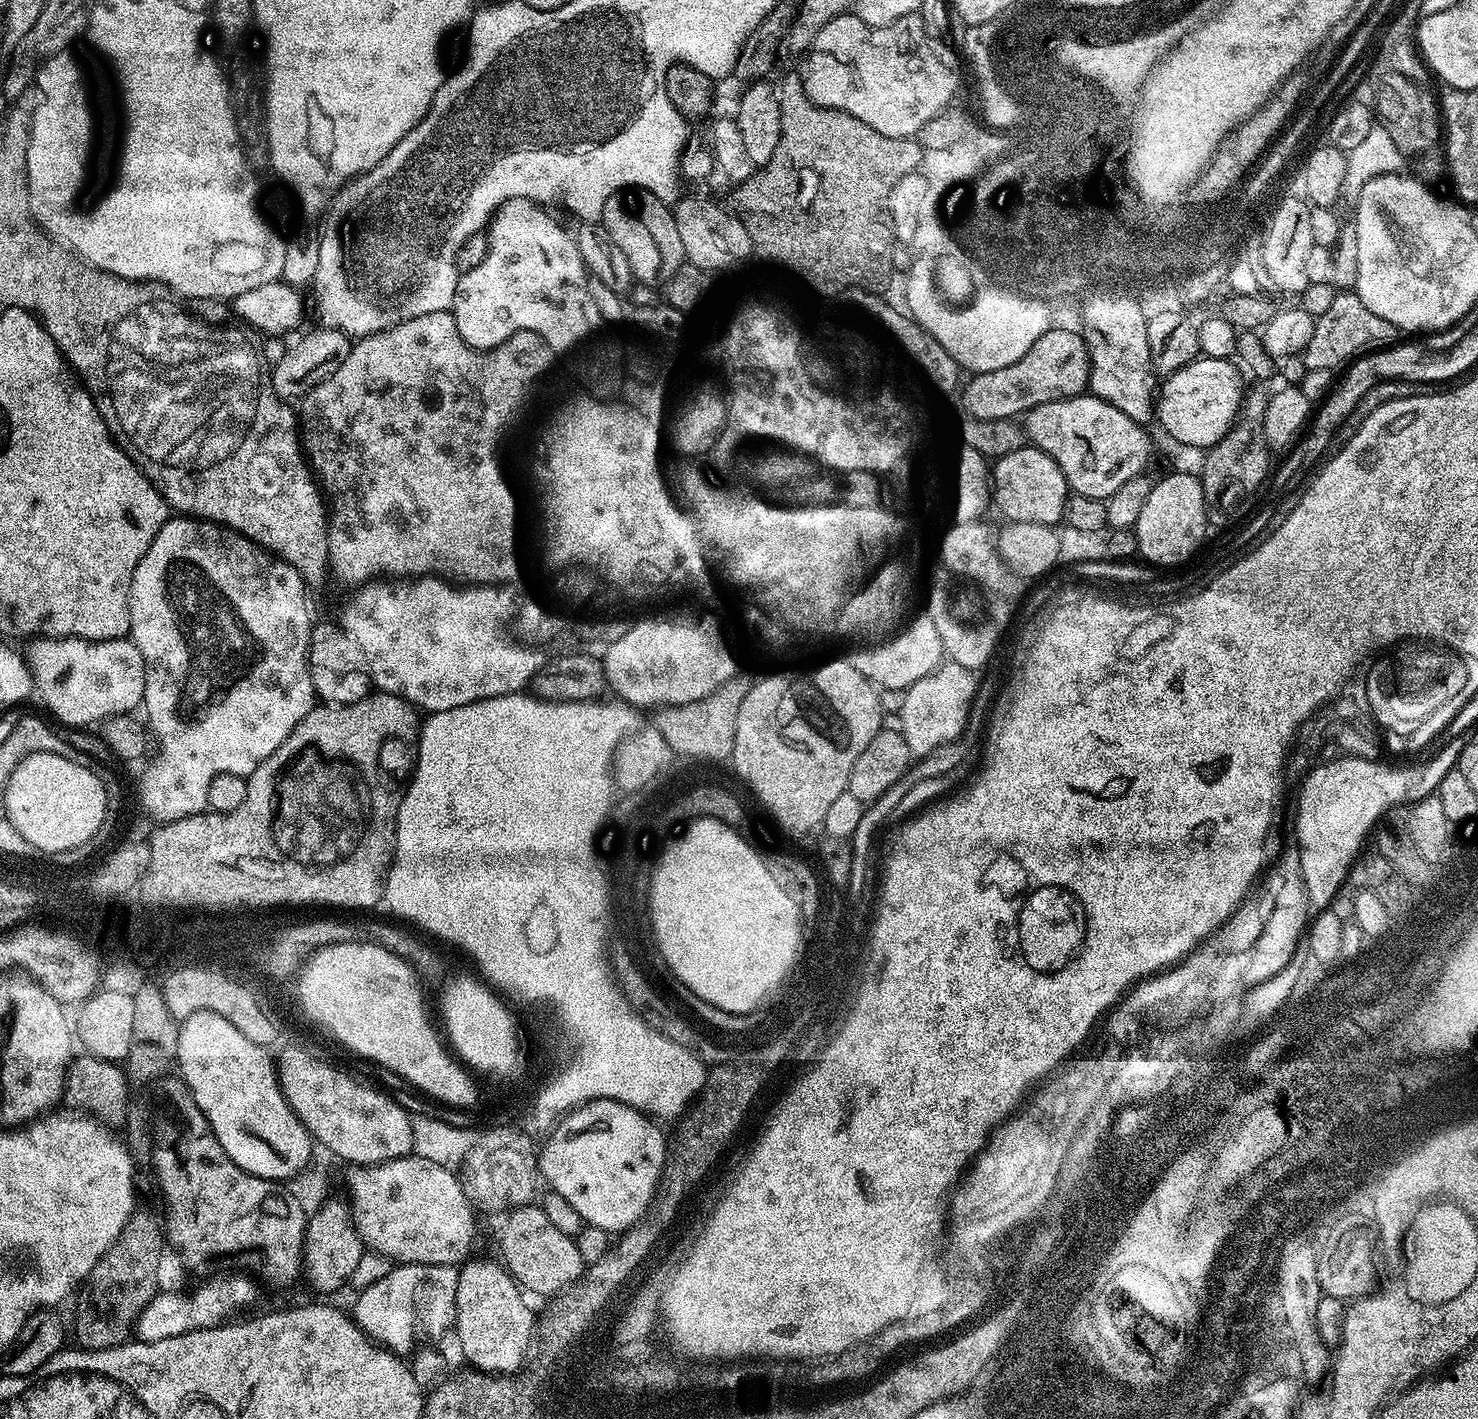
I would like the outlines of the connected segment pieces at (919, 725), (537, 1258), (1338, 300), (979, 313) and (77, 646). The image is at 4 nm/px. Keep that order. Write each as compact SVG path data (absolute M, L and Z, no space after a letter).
M944 662L931 675L907 689L904 705L900 708L898 731L906 746L910 746L913 757L923 758L939 753L960 735L965 735L978 687L978 680L972 676L975 676L973 669Z
M543 1207L515 1208L507 1213L504 1221L506 1221L504 1229L500 1232L500 1252L504 1255L502 1263L521 1289L547 1297L549 1295L547 1294L548 1282L552 1278L552 1264L558 1270L562 1269L564 1264L578 1266L584 1264L582 1254L578 1254L575 1239L562 1234L562 1230L557 1230L550 1223L550 1218L546 1218Z
M1340 290L1335 293L1330 308L1321 316L1315 317L1313 336L1302 353L1303 367L1307 370L1343 369L1369 352L1393 347L1401 336L1400 329L1386 322L1386 318L1378 318L1378 314L1368 309L1356 291Z
M912 270L912 276L904 276L904 288L906 292L906 304L909 316L916 324L927 328L933 338L956 360L961 369L970 370L969 373L980 375L982 373L1003 373L1016 365L1024 356L1030 353L1028 346L1036 346L1040 338L1051 331L1050 317L1046 314L1046 308L1040 308L1038 302L1022 300L1010 292L986 292L976 298L976 304L968 310L952 312L944 308L938 300L926 296L920 300L920 288L915 288L915 282L920 280L916 270Z
M36 638L26 659L32 670L35 691L64 724L96 724L113 716L127 716L143 705L146 666L131 639L65 640Z

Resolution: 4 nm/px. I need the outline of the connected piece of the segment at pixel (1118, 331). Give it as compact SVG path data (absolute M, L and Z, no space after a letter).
M1104 297L1104 300L1096 300L1095 304L1089 304L1082 335L1084 343L1088 345L1088 361L1092 363L1092 369L1088 371L1091 395L1122 410L1122 414L1126 414L1126 418L1136 424L1147 425L1147 420L1151 421L1154 416L1154 393L1158 388L1158 376L1154 371L1154 344L1152 348L1153 341L1146 334L1145 320L1141 320L1140 309L1133 304L1132 298L1118 300L1115 297Z

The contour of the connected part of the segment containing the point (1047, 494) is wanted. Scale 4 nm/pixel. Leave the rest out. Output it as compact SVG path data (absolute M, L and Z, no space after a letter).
M1021 446L1010 454L999 457L991 469L991 479L995 507L1000 507L1005 521L1049 526L1059 525L1063 521L1070 489L1058 462L1054 462L1054 458L1050 458L1040 448Z

